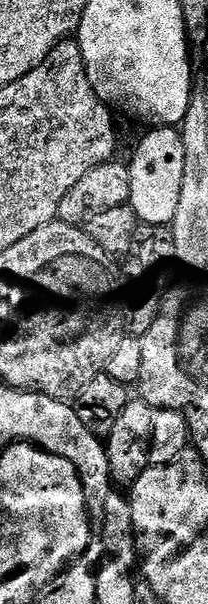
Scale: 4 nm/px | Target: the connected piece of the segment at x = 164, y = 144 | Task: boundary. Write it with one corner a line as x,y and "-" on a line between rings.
155,126
139,140
129,159
131,170
131,208
145,224
170,225
181,203
181,181
185,179
185,142
175,126

